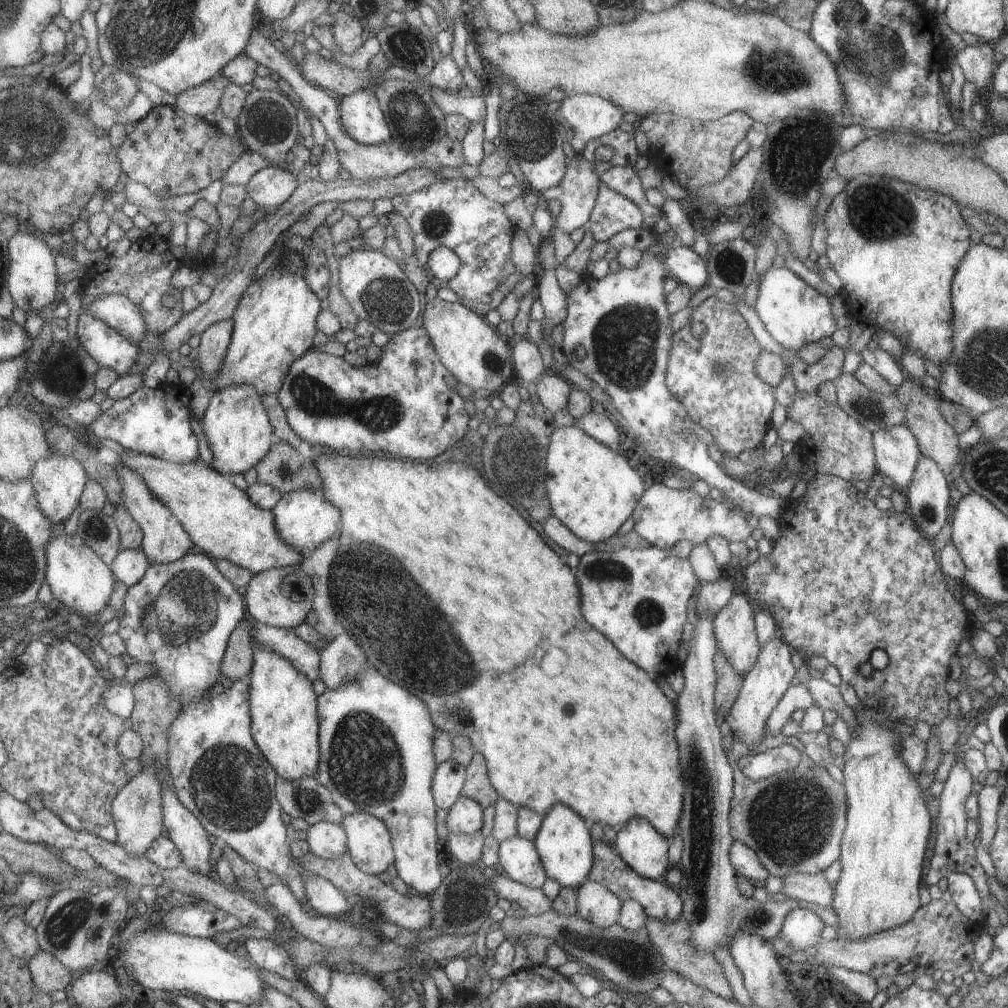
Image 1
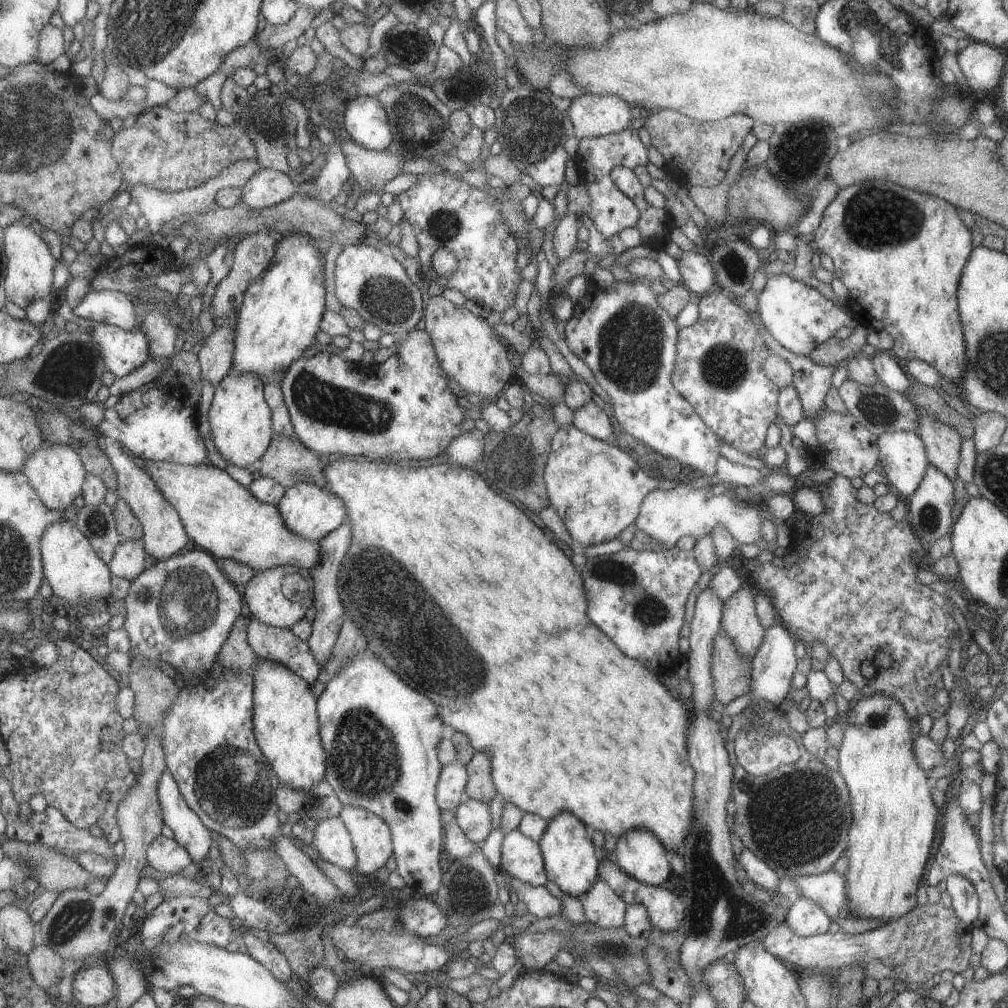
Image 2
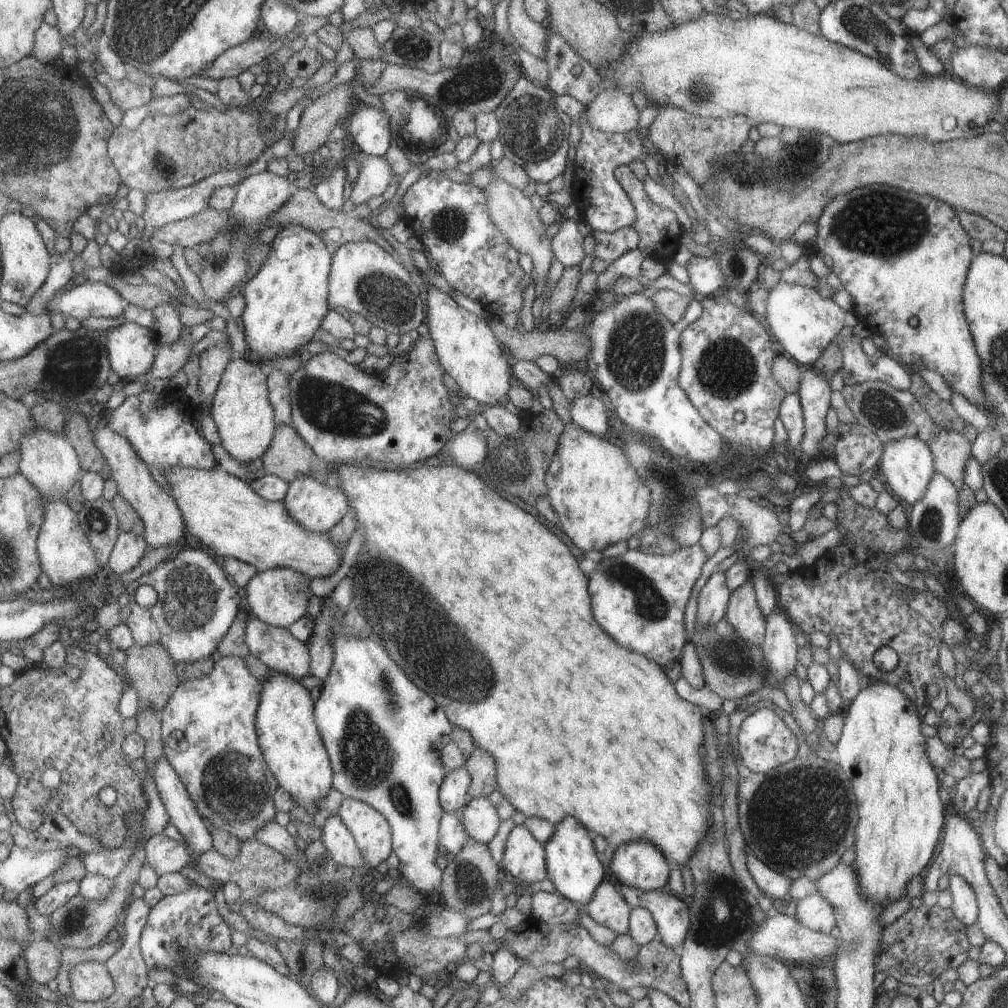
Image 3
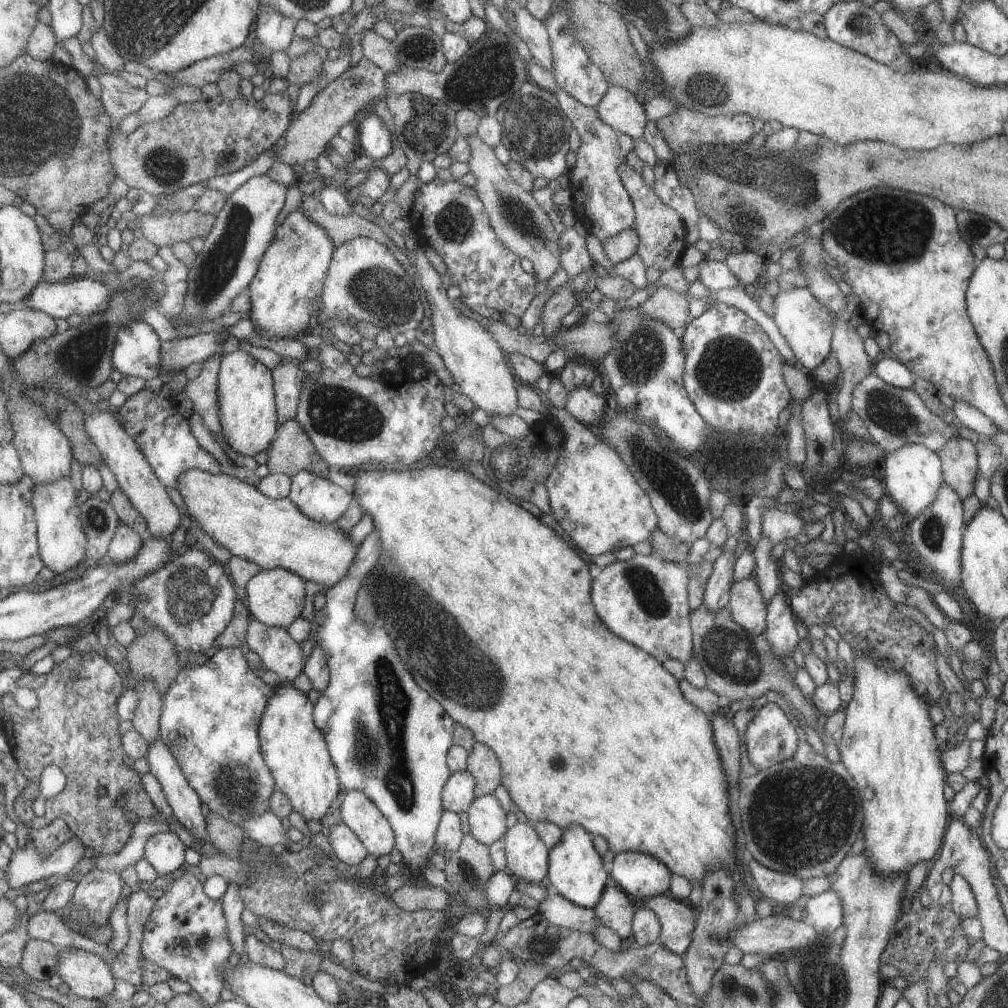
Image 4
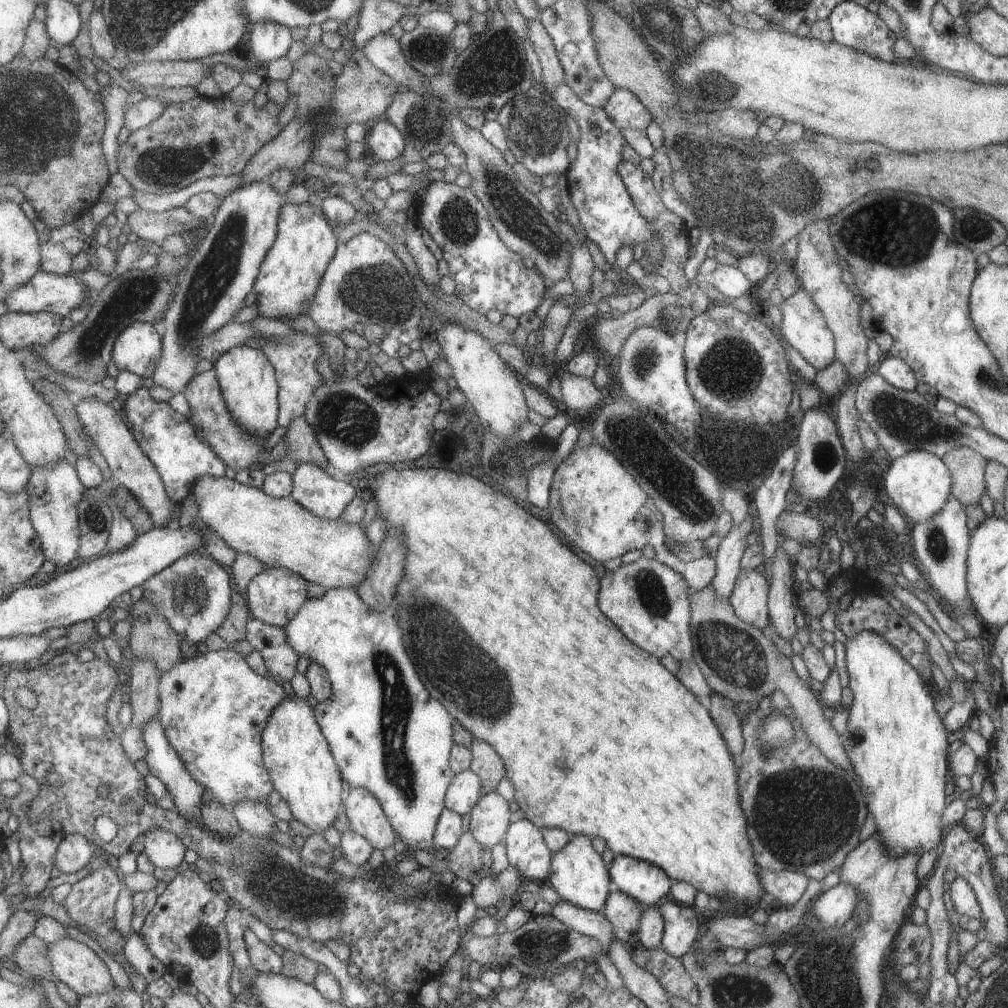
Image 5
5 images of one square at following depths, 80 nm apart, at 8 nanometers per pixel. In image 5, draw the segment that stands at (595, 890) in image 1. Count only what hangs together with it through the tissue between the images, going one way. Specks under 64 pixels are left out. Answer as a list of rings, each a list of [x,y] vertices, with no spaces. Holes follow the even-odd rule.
[[[617,888],[611,889],[600,913],[611,924],[611,930],[617,940],[627,947],[637,945],[638,920],[643,906]]]

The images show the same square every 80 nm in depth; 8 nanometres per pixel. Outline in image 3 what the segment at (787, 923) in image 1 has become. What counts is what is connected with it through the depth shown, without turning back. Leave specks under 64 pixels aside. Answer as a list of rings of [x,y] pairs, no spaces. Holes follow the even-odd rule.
[[[817,893],[804,896],[796,902],[793,918],[813,932],[829,934],[835,926],[831,905]]]

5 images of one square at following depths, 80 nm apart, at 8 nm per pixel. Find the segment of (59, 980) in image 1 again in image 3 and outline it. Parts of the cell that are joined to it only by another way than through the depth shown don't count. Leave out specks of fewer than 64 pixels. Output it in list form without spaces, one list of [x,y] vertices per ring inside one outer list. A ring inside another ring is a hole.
[[[46,938],[34,939],[24,950],[30,976],[40,989],[56,978],[62,953]]]

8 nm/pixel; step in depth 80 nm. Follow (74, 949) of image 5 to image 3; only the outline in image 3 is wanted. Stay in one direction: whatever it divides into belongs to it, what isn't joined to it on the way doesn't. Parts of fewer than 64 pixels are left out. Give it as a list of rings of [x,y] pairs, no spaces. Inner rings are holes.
[[[82,962],[71,967],[68,974],[71,996],[83,1002],[107,999],[114,991],[114,982],[104,963]]]

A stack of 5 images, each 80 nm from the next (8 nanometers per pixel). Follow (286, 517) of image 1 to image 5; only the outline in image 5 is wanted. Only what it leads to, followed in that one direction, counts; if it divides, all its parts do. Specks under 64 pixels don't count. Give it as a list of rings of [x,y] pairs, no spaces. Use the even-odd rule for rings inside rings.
[[[313,463],[295,465],[290,497],[320,519],[337,519],[355,497],[353,486],[347,479],[332,476]]]

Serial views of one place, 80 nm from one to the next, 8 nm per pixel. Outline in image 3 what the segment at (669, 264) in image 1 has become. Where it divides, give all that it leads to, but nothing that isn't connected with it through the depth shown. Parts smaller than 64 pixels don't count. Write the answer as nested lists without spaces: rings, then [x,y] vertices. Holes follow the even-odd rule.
[[[691,255],[684,267],[689,276],[687,284],[699,299],[707,295],[717,294],[718,291],[726,287],[715,258]]]

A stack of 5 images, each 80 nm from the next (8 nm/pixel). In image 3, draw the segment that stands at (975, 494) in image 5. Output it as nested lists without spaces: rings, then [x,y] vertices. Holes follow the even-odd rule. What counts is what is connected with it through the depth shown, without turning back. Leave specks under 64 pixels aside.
[[[937,427],[934,430],[932,439],[929,439],[926,445],[933,457],[934,470],[948,478],[949,482],[952,482],[953,486],[959,490],[964,485],[962,479],[963,469],[968,461],[968,456],[971,455],[970,442],[958,432]]]

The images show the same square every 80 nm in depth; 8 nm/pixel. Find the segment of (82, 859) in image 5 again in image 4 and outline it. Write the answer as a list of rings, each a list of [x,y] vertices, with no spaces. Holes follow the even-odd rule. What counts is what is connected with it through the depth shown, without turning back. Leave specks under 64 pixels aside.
[[[75,836],[44,855],[39,854],[33,847],[18,847],[5,870],[10,888],[23,888],[31,882],[45,880],[52,874],[65,877],[72,872],[77,861],[89,853]]]

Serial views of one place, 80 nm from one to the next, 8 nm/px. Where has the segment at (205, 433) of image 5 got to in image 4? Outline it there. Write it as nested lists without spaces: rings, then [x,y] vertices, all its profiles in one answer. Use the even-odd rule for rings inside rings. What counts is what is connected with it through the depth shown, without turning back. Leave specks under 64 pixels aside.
[[[221,356],[207,357],[201,362],[199,374],[187,382],[183,392],[192,402],[193,412],[201,416],[202,424],[208,428],[209,432],[212,435],[222,436],[217,402],[220,358]]]

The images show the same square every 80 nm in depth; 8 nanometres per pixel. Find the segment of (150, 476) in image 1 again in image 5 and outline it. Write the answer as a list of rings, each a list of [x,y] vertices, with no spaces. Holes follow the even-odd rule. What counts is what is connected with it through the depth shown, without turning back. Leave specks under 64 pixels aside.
[[[209,475],[197,477],[195,481],[192,482],[192,485],[188,488],[190,491],[188,495],[193,498],[193,502],[195,502],[195,506],[197,506],[197,518],[205,524],[205,526],[213,529],[223,542],[226,542],[236,553],[243,553],[246,555],[251,555],[253,558],[262,562],[265,566],[271,568],[284,568],[294,572],[301,576],[303,580],[307,582],[314,582],[315,584],[319,584],[319,586],[323,586],[323,588],[334,589],[337,587],[355,587],[358,582],[361,582],[361,579],[364,577],[364,574],[368,572],[369,565],[372,565],[372,558],[377,551],[373,551],[370,548],[370,544],[368,543],[368,539],[364,535],[364,531],[361,531],[358,524],[347,524],[341,522],[338,518],[335,520],[329,519],[320,519],[316,517],[314,514],[311,514],[308,510],[305,510],[302,506],[299,506],[297,502],[295,502],[290,496],[289,497],[279,497],[275,498],[269,495],[266,495],[261,489],[257,489],[255,487],[250,487],[247,485],[243,485],[235,481],[235,479],[228,479],[227,477],[210,477]]]

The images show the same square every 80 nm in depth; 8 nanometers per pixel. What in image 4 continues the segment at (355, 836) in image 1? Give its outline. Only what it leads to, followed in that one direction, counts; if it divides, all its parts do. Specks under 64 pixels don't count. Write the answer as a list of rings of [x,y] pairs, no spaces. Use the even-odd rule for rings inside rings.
[[[361,791],[345,792],[337,809],[340,820],[355,833],[367,854],[377,859],[391,852],[394,834],[389,821]]]

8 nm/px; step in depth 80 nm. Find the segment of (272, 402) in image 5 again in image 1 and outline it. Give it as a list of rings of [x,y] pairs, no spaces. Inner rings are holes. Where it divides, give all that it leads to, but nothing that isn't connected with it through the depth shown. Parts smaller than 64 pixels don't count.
[[[235,385],[211,392],[201,426],[213,458],[209,466],[226,476],[243,475],[252,470],[274,441],[260,394],[251,385]]]

